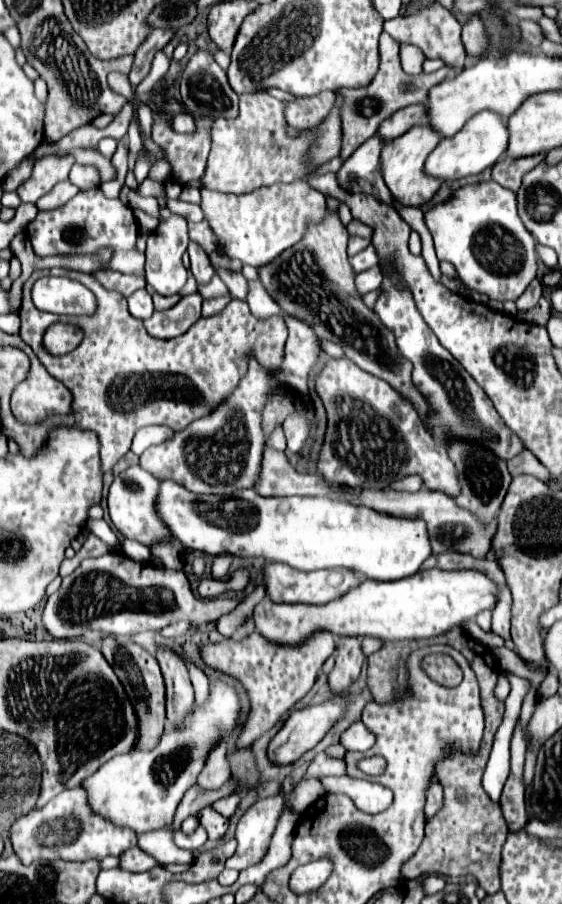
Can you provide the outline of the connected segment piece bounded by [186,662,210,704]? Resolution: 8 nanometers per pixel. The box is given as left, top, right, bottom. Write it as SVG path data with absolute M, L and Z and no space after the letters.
M186 662L186 666L188 666L190 680L192 680L192 686L194 686L194 692L196 692L196 702L202 704L202 702L206 700L206 696L208 696L208 688L210 688L208 678L206 678L206 674L202 672L202 668L198 668L196 664Z

